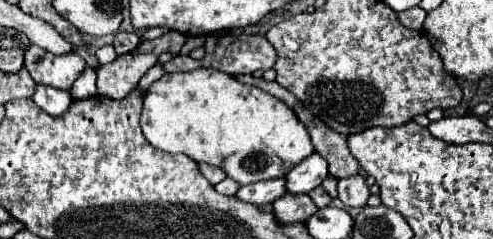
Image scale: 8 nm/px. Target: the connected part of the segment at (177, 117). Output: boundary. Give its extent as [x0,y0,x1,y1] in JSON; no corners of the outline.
[141,68,313,184]

